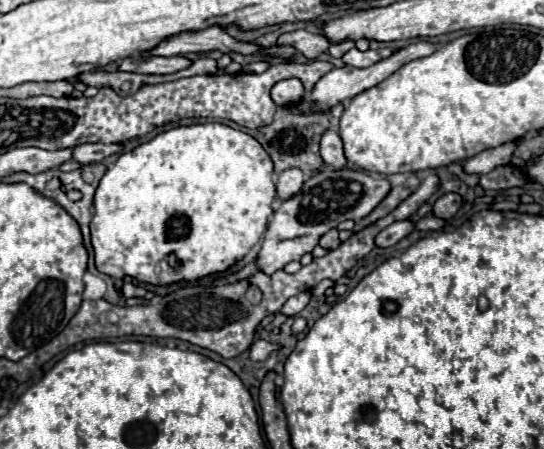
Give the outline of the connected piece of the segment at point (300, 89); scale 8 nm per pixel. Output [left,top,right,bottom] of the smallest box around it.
[272,77,304,107]

